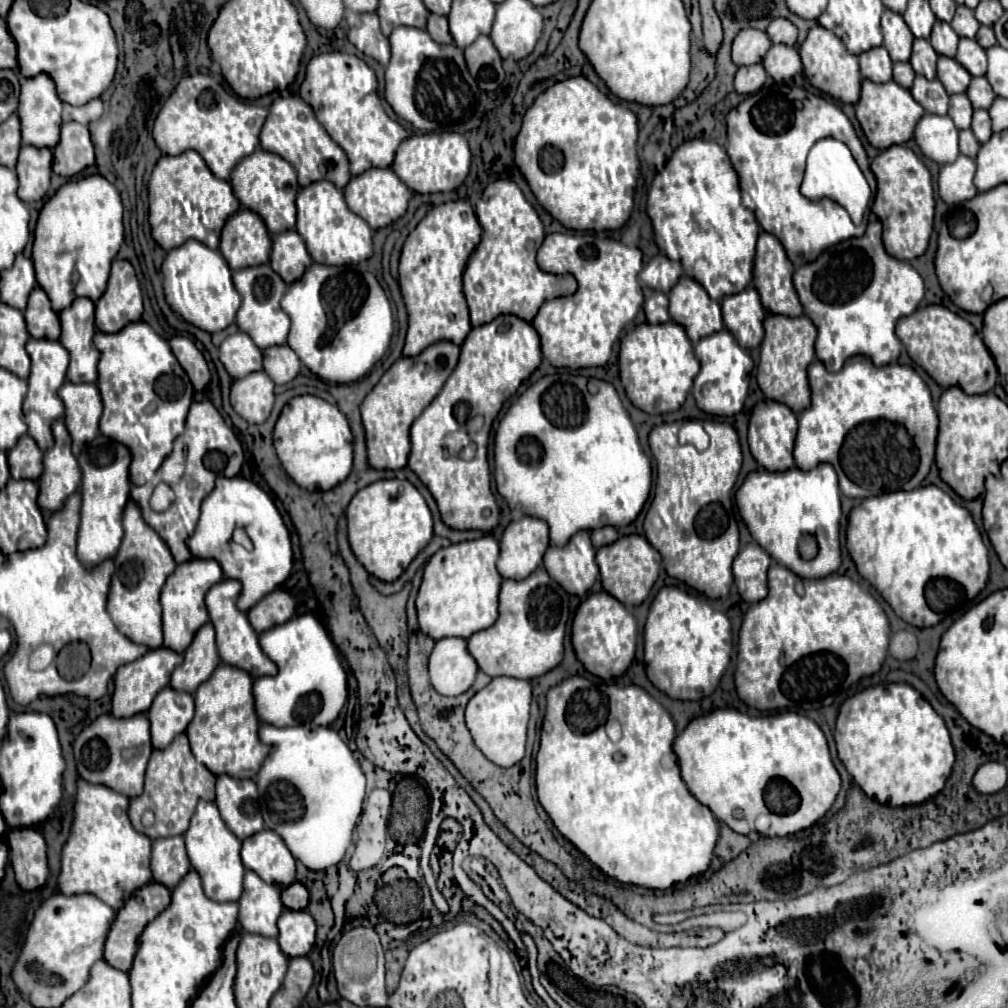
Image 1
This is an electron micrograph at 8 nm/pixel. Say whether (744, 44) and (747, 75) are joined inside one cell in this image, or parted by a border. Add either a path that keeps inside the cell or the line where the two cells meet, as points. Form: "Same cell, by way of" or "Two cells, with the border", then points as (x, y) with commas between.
Two cells, with the border (739, 67), (762, 63)

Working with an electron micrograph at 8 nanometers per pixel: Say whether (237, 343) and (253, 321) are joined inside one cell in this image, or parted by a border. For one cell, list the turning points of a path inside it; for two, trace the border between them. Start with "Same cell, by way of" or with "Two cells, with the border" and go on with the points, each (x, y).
Two cells, with the border (239, 331), (249, 334), (250, 338), (253, 338), (254, 344), (256, 344), (256, 346), (258, 346), (258, 348), (260, 348), (260, 350), (263, 351)

